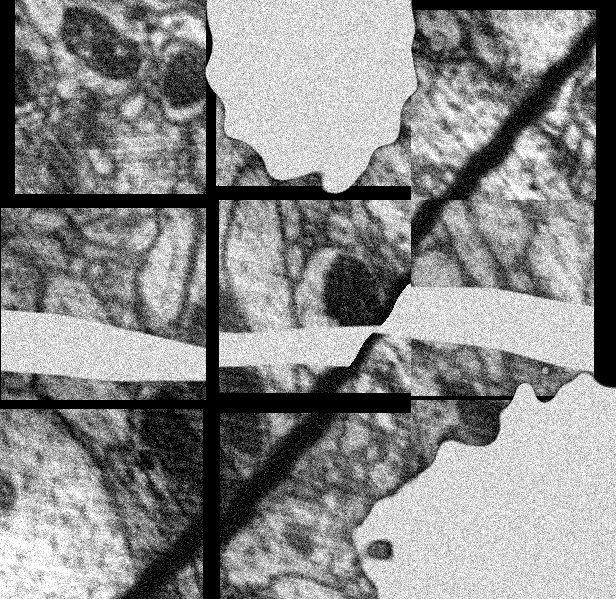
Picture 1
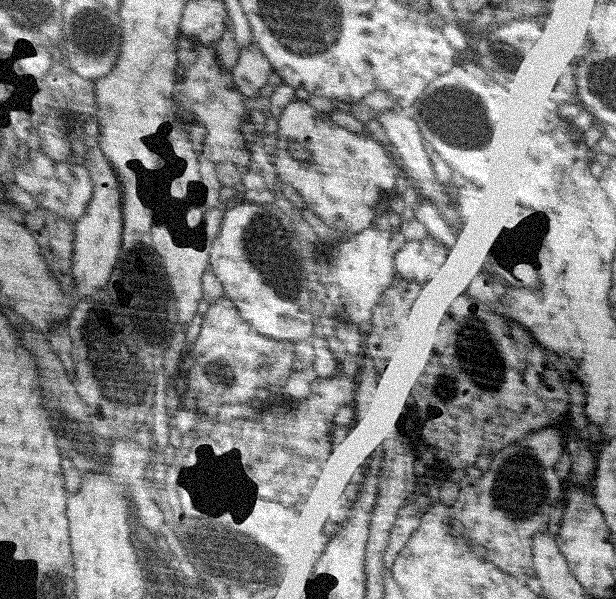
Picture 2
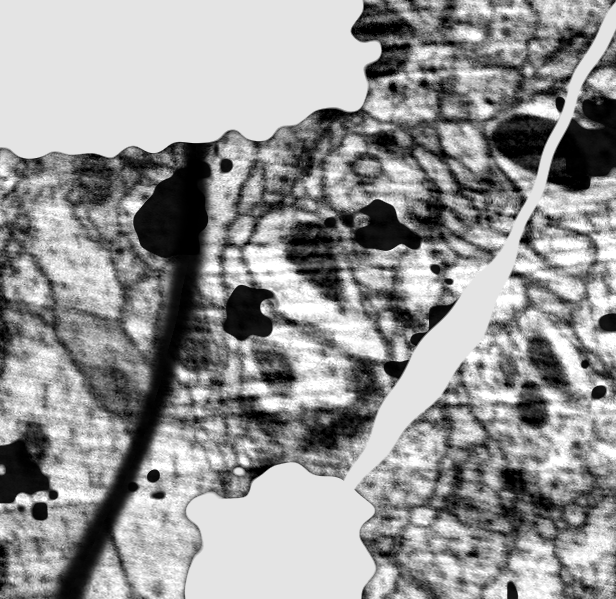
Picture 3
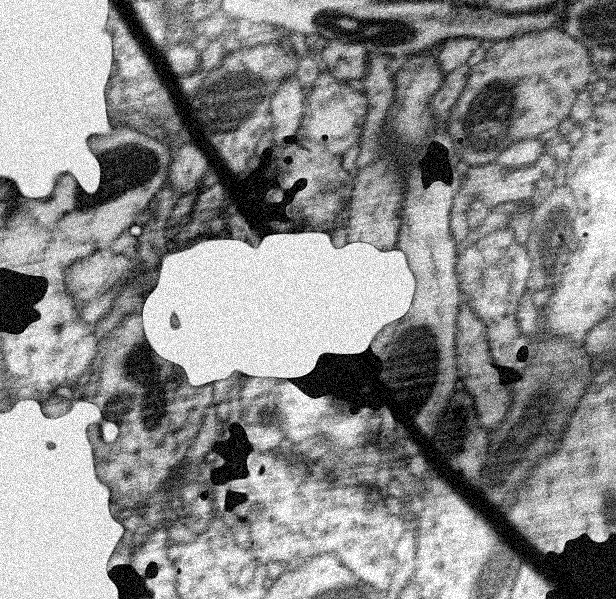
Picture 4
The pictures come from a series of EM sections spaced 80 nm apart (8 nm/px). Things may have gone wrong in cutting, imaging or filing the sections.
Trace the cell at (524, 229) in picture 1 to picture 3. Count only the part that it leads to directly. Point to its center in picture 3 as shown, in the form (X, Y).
(575, 254)

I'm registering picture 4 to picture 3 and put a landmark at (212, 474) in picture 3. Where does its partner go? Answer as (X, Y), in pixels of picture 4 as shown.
(429, 502)

